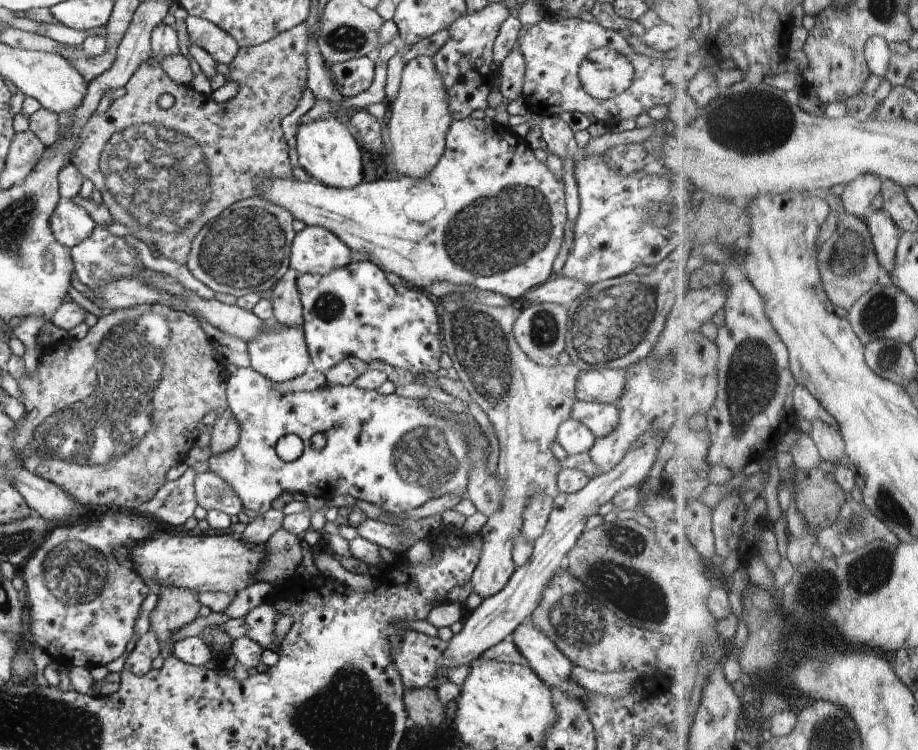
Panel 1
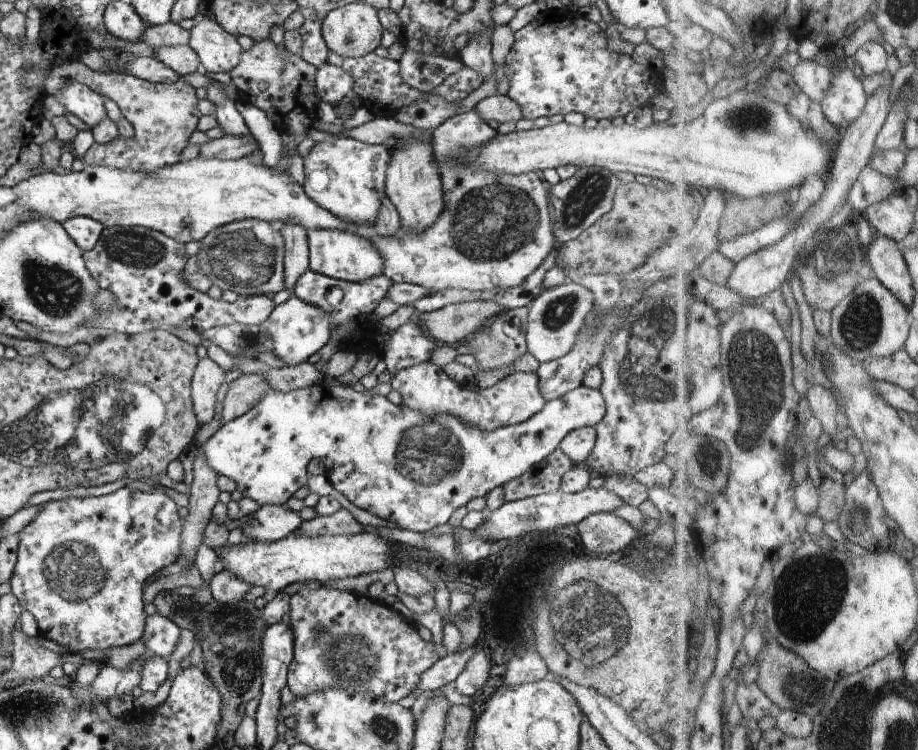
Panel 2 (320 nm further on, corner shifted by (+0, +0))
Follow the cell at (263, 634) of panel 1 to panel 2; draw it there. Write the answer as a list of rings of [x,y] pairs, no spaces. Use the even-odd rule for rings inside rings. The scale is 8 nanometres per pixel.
[[[322,586],[292,594],[289,605],[290,612],[285,621],[293,630],[295,645],[287,685],[296,697],[305,697],[322,689],[347,688],[370,693],[387,703],[399,703],[417,687],[421,674],[439,659],[432,641],[423,640],[414,624],[403,621],[404,616],[392,606],[379,603],[366,594]]]

